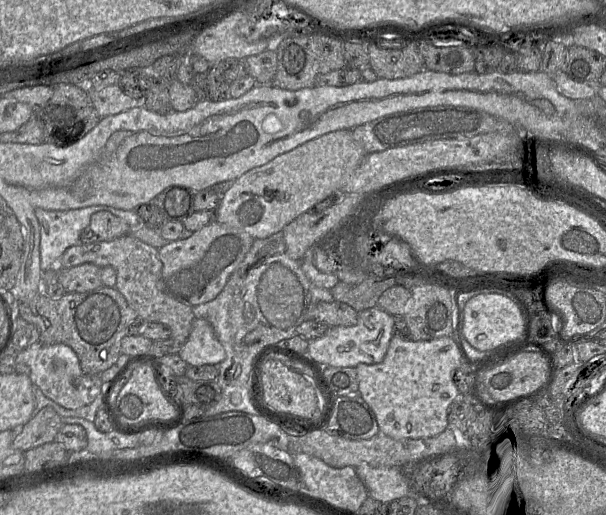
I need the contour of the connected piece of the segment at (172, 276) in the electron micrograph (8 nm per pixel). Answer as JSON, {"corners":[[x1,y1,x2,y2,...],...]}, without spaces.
{"corners":[[215,220,194,231,187,239,167,242,158,249,162,262,158,288,191,307,209,302,222,291,253,242,254,238,248,233]]}

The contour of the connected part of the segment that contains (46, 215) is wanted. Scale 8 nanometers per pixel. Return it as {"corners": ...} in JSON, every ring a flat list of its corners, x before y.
{"corners":[[93,205,71,210,46,210,42,208,35,209,35,215,40,227,40,268,42,271,57,266,57,262,65,250,72,245,79,244,80,234,89,223,91,215,98,211,109,211,115,216,124,220,132,229,145,225,137,214,136,210,122,210,108,205]]}

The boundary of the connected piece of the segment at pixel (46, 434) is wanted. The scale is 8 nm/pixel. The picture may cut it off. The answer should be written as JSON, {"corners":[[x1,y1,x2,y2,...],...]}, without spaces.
{"corners":[[44,407,15,432,13,447,27,451,53,442,61,426,62,417,52,407]]}

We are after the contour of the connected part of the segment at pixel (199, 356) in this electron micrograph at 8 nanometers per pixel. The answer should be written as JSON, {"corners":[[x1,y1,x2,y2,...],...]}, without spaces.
{"corners":[[195,318,178,355,189,366,218,365,225,359,225,350,212,325,204,318]]}

